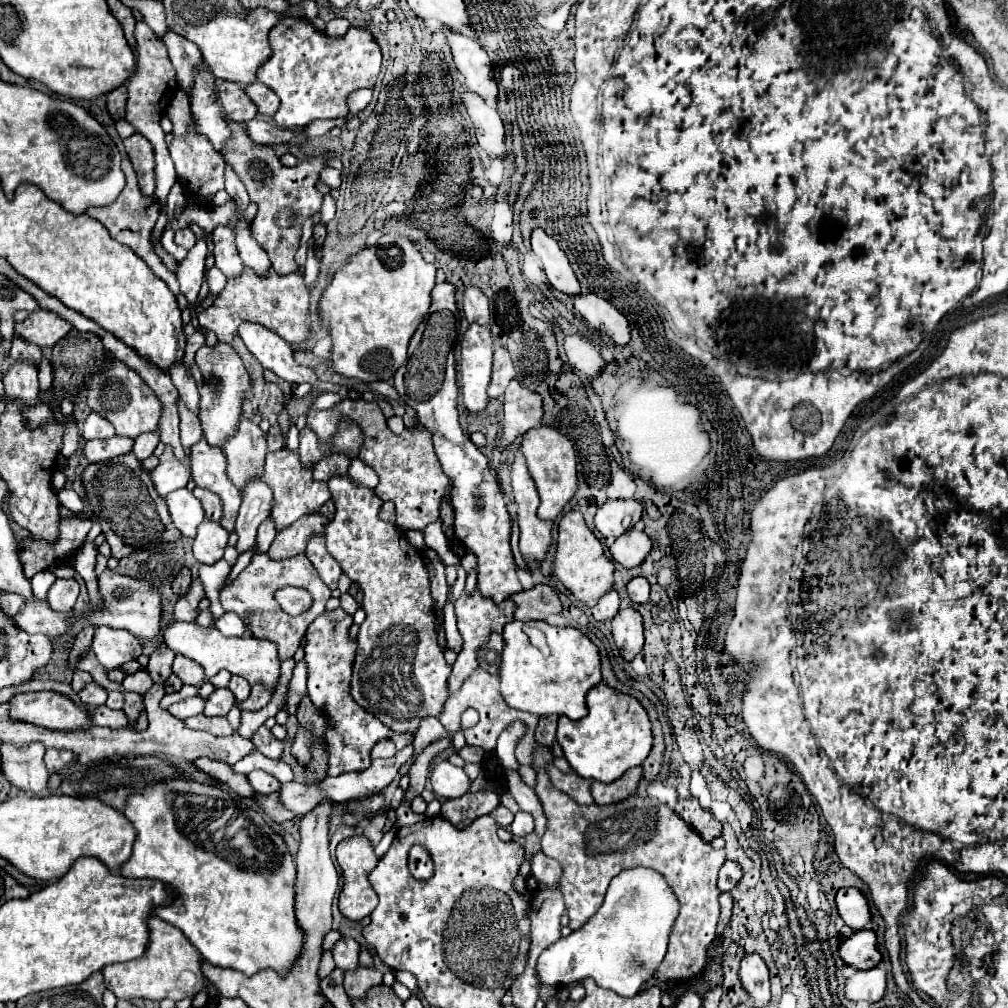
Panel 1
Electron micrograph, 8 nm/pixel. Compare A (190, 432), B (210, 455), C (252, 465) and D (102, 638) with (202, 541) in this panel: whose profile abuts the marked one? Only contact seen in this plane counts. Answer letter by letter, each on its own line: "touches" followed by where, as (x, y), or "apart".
A: apart
B: touches (223, 527)
C: apart
D: apart

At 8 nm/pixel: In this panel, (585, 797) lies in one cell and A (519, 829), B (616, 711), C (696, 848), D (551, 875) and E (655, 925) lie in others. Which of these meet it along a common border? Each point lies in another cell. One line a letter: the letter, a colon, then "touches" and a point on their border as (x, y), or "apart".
A: apart
B: touches (581, 776)
C: touches (563, 791)
D: apart
E: apart

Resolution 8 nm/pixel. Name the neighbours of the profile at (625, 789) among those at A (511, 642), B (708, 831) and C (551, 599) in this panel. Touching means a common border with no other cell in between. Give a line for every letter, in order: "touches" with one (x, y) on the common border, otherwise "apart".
A: apart
B: apart
C: apart

